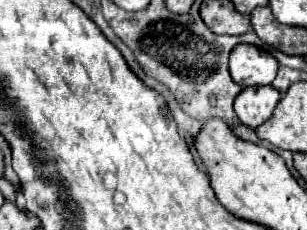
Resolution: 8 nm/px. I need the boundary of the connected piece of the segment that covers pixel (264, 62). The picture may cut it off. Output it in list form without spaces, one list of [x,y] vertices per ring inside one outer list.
[[[236,45],[230,53],[230,75],[242,85],[270,85],[276,77],[278,61],[274,63],[274,55],[256,45]]]

